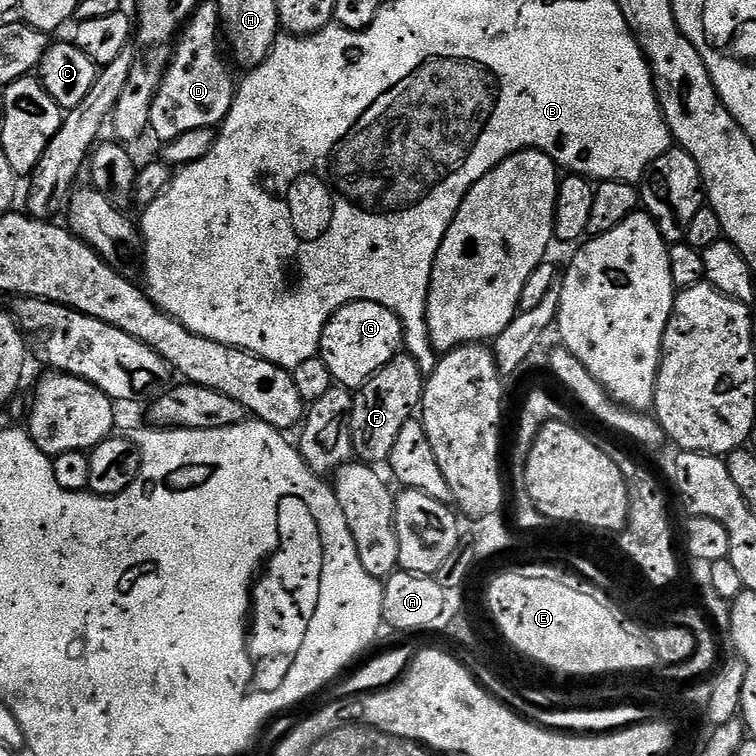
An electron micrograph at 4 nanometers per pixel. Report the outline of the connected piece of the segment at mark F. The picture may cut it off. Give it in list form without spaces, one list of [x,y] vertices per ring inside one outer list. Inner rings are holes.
[[[401,354],[386,362],[386,366],[375,372],[353,395],[350,438],[357,461],[372,465],[388,459],[402,426],[417,415],[420,399],[424,397],[425,379],[414,358]]]

